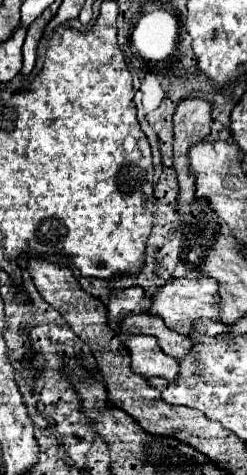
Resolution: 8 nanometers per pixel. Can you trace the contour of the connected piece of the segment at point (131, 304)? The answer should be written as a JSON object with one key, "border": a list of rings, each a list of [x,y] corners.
{"border":[[[129,287],[123,291],[113,291],[109,297],[109,325],[119,331],[121,321],[127,315],[147,313],[151,307],[151,297],[145,295],[141,287]]]}

